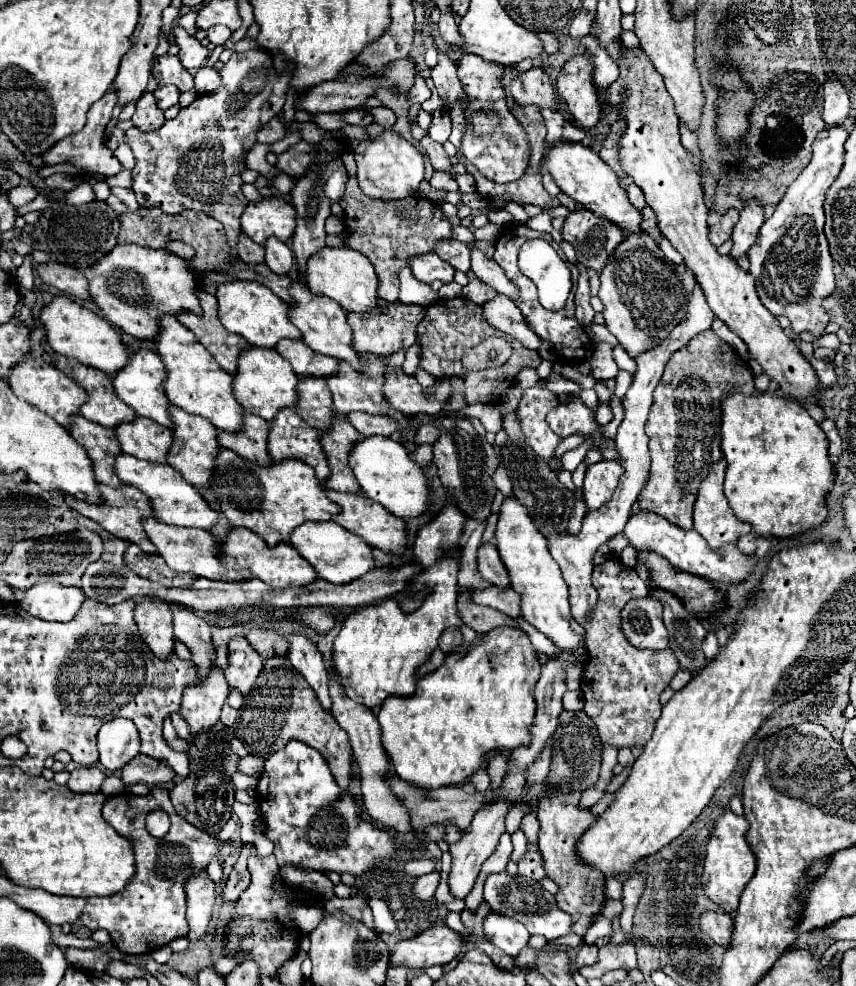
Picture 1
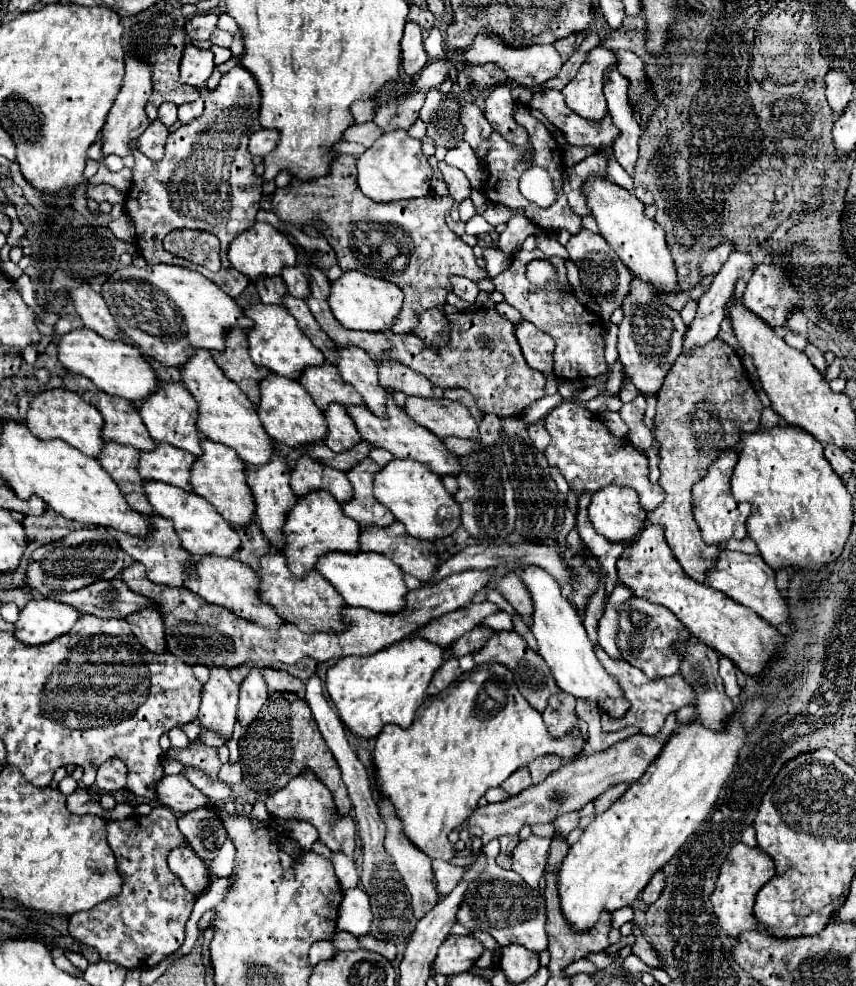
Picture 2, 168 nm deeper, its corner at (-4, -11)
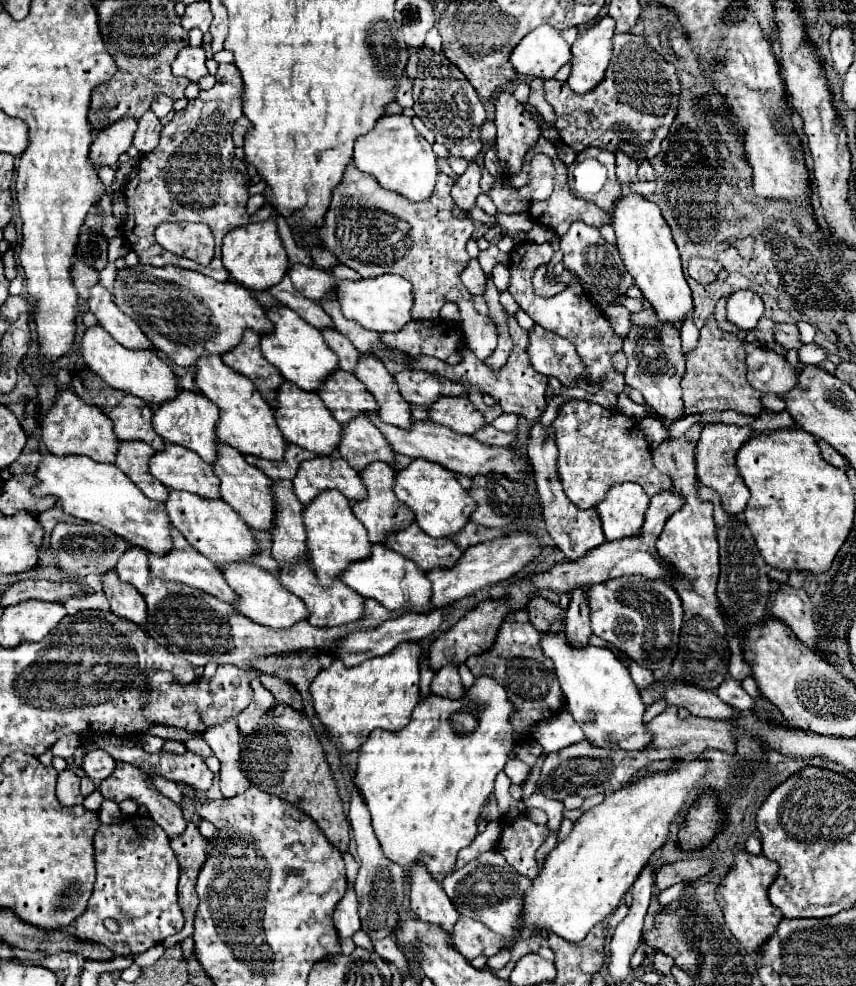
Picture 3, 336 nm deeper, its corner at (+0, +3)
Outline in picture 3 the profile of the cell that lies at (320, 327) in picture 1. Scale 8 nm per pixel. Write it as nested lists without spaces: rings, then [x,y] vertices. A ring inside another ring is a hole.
[[[362,357],[356,367],[356,377],[368,387],[368,391],[376,397],[380,405],[380,419],[388,425],[408,429],[412,425],[412,415],[410,415],[410,405],[404,401],[400,395],[400,389],[388,369],[374,359],[374,357]]]

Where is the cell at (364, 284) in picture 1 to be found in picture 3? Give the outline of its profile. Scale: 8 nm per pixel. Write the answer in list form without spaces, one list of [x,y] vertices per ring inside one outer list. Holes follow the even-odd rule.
[[[380,275],[376,279],[360,281],[340,281],[338,301],[346,319],[360,323],[364,329],[378,333],[396,333],[408,321],[412,321],[412,285],[400,275]]]

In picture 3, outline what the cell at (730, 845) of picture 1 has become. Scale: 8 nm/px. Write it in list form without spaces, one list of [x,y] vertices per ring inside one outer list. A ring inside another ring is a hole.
[[[742,851],[736,855],[734,867],[728,871],[716,891],[716,899],[724,911],[728,929],[738,939],[738,943],[750,953],[760,953],[762,945],[776,931],[776,925],[784,919],[784,915],[768,901],[768,887],[772,885],[776,871],[778,865],[774,861],[764,859],[762,855],[750,855]]]

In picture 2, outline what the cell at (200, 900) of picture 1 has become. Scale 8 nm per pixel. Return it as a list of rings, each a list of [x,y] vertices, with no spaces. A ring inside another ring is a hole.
[[[190,847],[174,849],[168,855],[168,865],[170,865],[170,871],[180,877],[180,881],[184,883],[184,889],[194,897],[200,897],[208,889],[210,885],[208,865]]]

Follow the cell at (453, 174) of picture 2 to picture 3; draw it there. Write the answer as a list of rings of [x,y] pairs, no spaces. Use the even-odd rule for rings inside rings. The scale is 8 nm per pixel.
[[[470,163],[466,173],[456,181],[452,189],[452,197],[462,211],[470,211],[476,205],[476,197],[482,193],[480,189],[480,179],[482,179],[482,167],[476,163]]]

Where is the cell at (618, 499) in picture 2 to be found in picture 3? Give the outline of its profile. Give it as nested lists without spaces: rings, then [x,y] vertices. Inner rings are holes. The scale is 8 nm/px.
[[[636,483],[614,485],[606,499],[596,505],[602,519],[606,541],[636,537],[642,531],[644,515],[648,509],[648,495]]]

